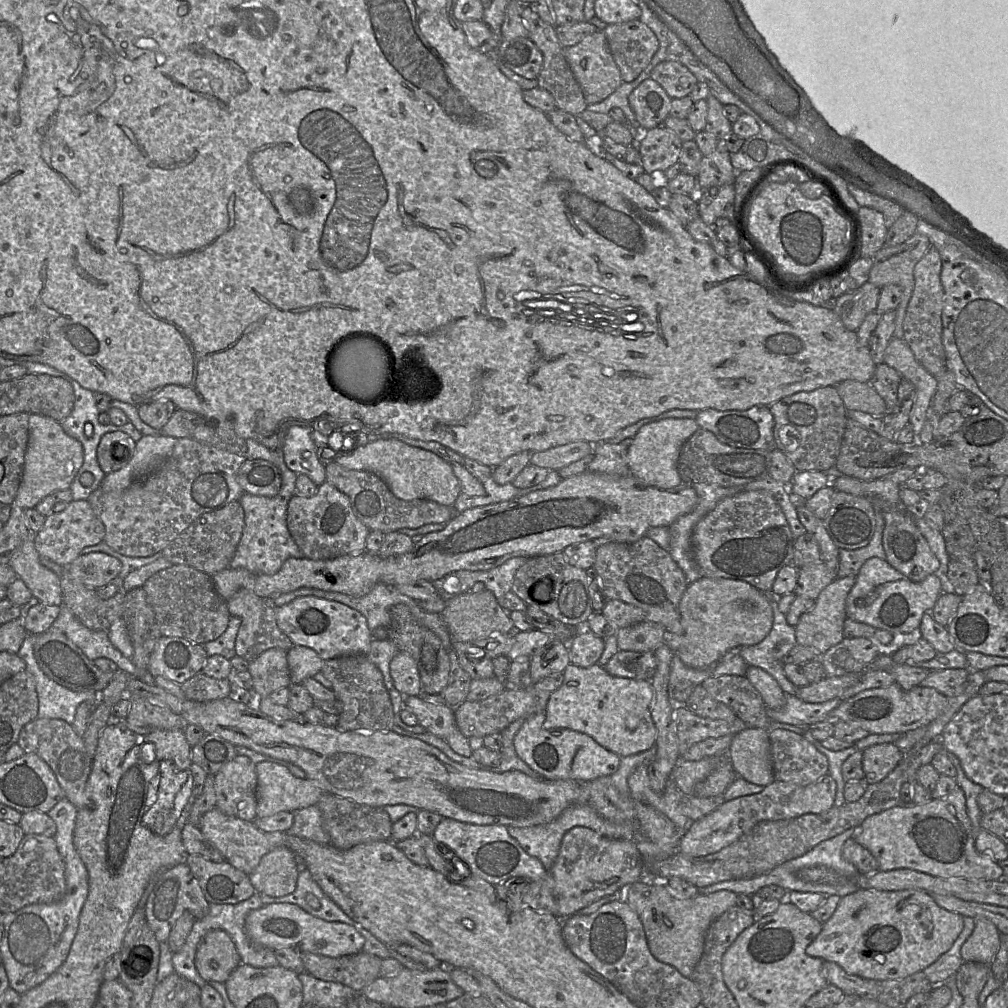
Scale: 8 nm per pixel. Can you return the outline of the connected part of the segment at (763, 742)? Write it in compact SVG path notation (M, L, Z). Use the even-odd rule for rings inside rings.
M747 728L733 736L727 751L737 775L759 786L768 786L776 779L771 758L769 730Z

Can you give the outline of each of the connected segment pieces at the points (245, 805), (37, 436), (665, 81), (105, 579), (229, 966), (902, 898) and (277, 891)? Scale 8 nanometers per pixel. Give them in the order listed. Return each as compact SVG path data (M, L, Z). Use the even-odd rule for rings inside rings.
M238 754L214 775L216 807L221 812L246 821L257 818L255 765L247 756Z
M30 414L22 480L14 503L24 510L36 508L37 504L48 495L69 490L83 461L82 444L66 434L58 421L44 415Z
M661 62L651 72L650 79L656 81L672 98L689 96L698 80L679 62Z
M105 553L80 555L67 567L73 578L92 589L102 588L114 581L121 569L121 562Z
M221 929L210 930L199 943L195 955L195 967L208 983L225 983L240 963L233 940Z
M859 889L841 897L835 912L829 920L823 923L822 931L809 944L806 952L811 957L835 962L848 973L866 979L902 979L923 971L946 953L953 946L963 928L963 916L941 907L926 891Z
M278 846L264 855L249 874L258 894L282 897L295 891L300 873L297 856L286 846Z

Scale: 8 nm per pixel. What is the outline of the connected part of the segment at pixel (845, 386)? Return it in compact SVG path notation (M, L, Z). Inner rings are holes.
M846 380L835 388L848 411L861 411L877 417L888 413L885 401L868 382Z

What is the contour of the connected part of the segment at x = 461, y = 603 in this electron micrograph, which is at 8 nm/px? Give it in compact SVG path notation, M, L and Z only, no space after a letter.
M486 589L478 593L465 592L447 600L441 617L451 638L456 641L474 642L496 633L515 632L509 613L502 608L495 595Z

